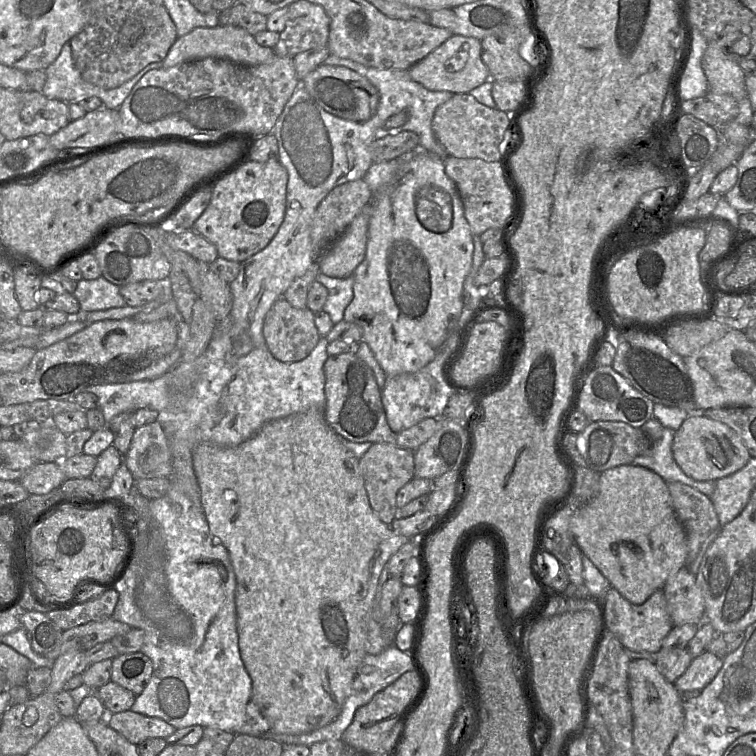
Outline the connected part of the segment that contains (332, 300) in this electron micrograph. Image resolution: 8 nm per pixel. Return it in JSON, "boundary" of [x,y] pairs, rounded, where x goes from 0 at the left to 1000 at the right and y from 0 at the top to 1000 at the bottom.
{"boundary":[[[422,360],[418,370],[434,382],[434,393],[426,407],[435,415],[442,429],[455,421],[455,411],[467,396],[467,364],[459,368],[442,368]]]}

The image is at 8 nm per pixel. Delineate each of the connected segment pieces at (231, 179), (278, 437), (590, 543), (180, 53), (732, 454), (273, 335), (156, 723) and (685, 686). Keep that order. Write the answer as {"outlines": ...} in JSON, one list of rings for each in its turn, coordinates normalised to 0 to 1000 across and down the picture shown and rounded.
{"outlines":[[[[368,209],[348,216],[331,212],[286,245],[276,271],[254,303],[286,325],[290,340],[319,348],[349,329],[366,308],[378,280],[380,243],[381,228]]],[[[410,541],[352,558],[332,579],[313,590],[266,585],[255,595],[255,619],[266,651],[266,667],[279,706],[300,726],[312,763],[311,799],[315,854],[319,872],[333,899],[332,927],[357,959],[360,971],[402,971],[438,956],[463,919],[472,884],[484,866],[484,845],[491,806],[495,803],[501,761],[515,738],[542,712],[524,705],[492,675],[475,607],[448,582],[427,545]]],[[[820,615],[794,627],[791,651],[754,687],[754,701],[770,730],[786,745],[832,796],[847,800],[866,782],[877,779],[882,766],[909,749],[910,718],[885,651],[882,638],[860,620]]],[[[291,33],[284,36],[262,36],[235,49],[213,81],[214,90],[225,90],[235,85],[270,77],[288,77],[327,87],[348,85],[364,74],[361,63],[343,60],[336,48],[315,34]]],[[[911,545],[911,552],[894,569],[889,601],[902,623],[921,636],[947,636],[962,631],[980,622],[993,607],[988,591],[971,569],[929,545]]],[[[376,393],[362,399],[351,418],[348,446],[358,468],[373,479],[393,479],[405,474],[425,447],[410,409],[388,406]]],[[[175,939],[143,944],[140,956],[179,985],[196,976],[220,978],[233,967],[228,959],[212,950],[196,948]]],[[[934,860],[915,872],[909,886],[892,906],[899,917],[911,913],[927,914],[946,897],[955,880],[956,870]]]]}

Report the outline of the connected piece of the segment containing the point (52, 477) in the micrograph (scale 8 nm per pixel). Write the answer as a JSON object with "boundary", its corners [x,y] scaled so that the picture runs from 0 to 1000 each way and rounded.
{"boundary":[[[50,611],[25,634],[25,638],[38,653],[61,653],[78,646],[87,634],[79,612]]]}

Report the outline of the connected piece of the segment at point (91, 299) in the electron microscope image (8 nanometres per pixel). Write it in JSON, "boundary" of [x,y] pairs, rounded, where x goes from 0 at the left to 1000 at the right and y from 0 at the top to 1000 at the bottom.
{"boundary":[[[135,364],[124,370],[108,368],[102,373],[97,390],[103,397],[108,414],[167,403],[159,389],[159,380],[144,373]]]}

